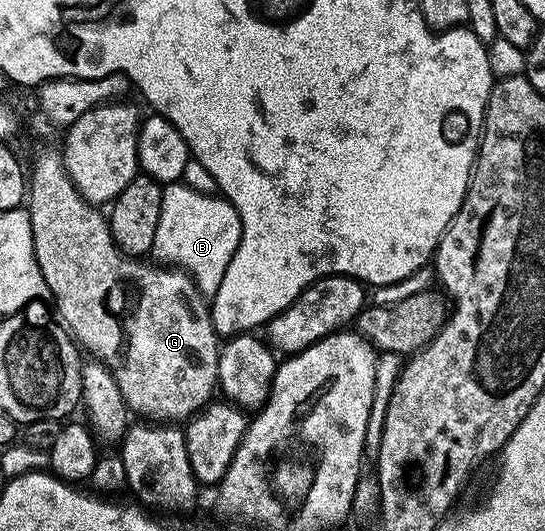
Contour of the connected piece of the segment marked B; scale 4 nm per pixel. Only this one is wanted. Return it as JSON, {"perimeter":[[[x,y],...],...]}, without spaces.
{"perimeter":[[[184,183],[166,184],[162,191],[162,212],[150,254],[160,266],[190,274],[201,294],[212,299],[222,288],[223,278],[242,244],[241,215],[229,200],[193,190]]]}

